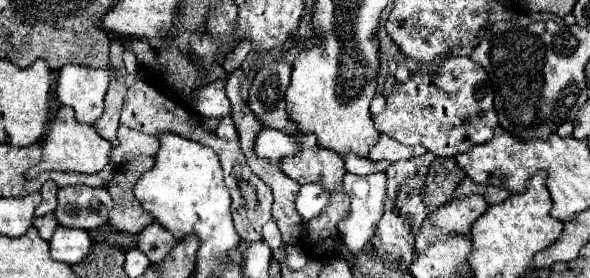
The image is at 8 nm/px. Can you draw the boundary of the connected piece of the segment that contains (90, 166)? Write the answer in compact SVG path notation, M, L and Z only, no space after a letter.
M60 107L56 119L52 121L44 141L42 141L42 159L30 171L26 171L26 179L34 179L44 171L72 171L72 173L98 173L110 161L112 145L104 141L92 125L78 123L72 107Z

